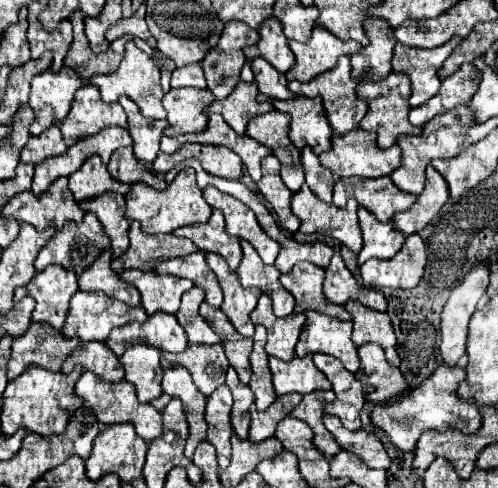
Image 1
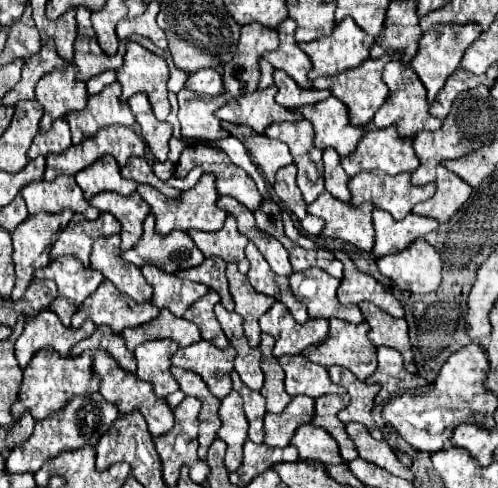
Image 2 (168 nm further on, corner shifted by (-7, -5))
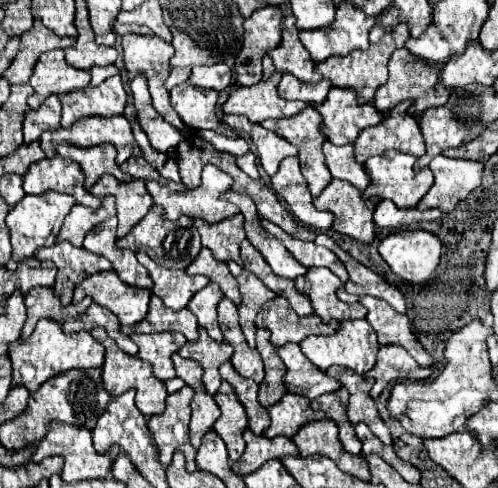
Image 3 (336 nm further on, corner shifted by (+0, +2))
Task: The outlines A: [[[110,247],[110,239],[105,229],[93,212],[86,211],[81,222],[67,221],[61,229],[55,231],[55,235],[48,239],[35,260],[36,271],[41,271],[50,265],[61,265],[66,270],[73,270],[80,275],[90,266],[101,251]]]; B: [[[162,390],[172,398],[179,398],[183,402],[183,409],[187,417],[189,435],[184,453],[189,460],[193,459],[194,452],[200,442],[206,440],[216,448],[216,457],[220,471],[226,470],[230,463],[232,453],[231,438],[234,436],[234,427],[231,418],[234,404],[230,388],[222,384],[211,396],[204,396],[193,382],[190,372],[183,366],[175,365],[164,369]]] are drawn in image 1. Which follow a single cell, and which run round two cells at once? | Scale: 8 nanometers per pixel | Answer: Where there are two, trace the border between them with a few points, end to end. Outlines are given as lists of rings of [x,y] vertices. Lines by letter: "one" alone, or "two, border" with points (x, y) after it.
A: one
B: two, border (207, 397), (204, 407), (204, 418), (207, 424), (206, 438)

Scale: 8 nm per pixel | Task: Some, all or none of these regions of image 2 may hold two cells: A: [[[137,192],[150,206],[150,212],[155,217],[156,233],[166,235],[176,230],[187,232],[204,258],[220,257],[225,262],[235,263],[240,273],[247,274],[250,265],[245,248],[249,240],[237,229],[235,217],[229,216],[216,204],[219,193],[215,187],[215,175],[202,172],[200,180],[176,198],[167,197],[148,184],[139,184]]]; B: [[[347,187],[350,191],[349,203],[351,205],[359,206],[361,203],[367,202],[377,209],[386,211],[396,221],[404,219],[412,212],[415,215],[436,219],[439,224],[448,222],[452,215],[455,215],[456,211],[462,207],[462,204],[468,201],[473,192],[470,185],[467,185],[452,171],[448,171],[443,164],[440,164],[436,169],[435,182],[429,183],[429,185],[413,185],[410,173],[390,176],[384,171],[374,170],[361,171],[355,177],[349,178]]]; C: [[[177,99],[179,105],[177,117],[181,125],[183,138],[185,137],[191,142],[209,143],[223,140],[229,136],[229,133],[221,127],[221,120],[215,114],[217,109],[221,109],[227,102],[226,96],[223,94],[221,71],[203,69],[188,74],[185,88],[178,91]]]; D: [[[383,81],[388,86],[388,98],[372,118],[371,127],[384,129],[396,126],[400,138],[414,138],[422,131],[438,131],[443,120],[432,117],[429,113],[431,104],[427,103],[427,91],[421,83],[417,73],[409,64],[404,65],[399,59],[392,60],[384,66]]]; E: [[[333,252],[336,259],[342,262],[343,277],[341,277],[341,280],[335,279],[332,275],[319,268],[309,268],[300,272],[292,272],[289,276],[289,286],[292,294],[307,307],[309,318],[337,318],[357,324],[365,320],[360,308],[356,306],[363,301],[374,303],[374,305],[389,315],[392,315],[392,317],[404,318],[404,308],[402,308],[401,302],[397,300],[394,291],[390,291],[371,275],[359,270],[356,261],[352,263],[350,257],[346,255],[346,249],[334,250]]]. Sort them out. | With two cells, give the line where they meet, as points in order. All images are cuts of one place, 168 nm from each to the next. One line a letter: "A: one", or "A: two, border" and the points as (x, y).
A: two, border (228, 215), (218, 230), (204, 231), (191, 228), (187, 232)
B: two, border (435, 182), (435, 191), (432, 196), (420, 201), (411, 211)
C: two, border (185, 88), (210, 95), (222, 94)
D: one
E: two, border (340, 280), (336, 289), (336, 298), (343, 304), (352, 303), (355, 305)

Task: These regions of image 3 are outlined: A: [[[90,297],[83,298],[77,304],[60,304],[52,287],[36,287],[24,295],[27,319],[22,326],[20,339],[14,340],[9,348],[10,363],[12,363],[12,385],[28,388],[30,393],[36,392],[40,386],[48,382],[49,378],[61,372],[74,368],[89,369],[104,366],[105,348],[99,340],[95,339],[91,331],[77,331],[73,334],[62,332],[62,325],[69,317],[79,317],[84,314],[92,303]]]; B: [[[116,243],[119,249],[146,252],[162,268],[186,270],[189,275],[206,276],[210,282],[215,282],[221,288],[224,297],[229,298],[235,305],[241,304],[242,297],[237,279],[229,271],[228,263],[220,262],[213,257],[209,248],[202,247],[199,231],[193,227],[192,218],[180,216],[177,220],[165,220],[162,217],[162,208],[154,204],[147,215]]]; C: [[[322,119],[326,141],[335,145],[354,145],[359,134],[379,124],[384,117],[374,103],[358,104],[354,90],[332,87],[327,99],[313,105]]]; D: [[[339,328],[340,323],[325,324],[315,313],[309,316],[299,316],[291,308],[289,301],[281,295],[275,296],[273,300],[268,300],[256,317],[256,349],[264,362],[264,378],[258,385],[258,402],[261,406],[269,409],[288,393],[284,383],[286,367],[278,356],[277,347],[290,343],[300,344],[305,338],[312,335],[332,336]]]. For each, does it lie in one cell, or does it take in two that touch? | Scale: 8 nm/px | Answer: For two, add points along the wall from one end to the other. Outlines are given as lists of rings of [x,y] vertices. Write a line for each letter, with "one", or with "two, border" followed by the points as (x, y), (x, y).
A: two, border (61, 325), (54, 319), (44, 317), (34, 326), (27, 337), (19, 339)
B: two, border (202, 247), (194, 258), (186, 269)
C: one
D: two, border (256, 329), (264, 328), (269, 333), (269, 340), (276, 347)

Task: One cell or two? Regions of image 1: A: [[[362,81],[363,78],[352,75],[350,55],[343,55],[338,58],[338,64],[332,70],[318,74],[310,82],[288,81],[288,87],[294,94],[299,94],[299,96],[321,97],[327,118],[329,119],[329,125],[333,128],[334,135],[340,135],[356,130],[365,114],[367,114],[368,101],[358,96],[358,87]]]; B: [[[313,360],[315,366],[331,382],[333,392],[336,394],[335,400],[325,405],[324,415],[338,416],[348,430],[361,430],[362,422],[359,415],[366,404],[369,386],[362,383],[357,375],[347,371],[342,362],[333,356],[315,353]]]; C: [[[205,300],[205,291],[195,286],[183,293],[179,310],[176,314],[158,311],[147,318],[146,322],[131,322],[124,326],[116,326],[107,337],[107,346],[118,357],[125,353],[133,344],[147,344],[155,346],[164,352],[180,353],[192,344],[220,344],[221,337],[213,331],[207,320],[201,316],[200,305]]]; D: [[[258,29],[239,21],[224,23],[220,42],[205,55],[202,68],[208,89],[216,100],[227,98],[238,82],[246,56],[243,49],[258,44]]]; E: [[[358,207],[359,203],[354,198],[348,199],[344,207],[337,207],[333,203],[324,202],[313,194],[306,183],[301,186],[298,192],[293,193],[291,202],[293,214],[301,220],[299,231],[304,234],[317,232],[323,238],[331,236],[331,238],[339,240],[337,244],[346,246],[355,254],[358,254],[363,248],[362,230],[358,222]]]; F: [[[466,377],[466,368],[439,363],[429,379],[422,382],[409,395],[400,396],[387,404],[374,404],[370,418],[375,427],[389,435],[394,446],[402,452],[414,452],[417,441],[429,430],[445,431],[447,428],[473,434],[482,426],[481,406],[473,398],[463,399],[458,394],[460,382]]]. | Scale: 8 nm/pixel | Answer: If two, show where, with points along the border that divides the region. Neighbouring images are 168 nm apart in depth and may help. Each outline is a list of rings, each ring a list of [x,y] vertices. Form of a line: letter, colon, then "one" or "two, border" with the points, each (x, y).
A: one
B: one
C: two, border (174, 315), (186, 334), (188, 344)
D: one
E: one
F: one

